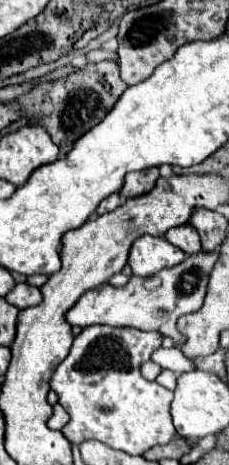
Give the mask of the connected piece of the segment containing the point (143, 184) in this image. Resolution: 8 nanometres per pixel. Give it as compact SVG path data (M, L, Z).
M158 167L144 169L144 171L134 171L134 173L130 173L130 177L126 177L126 185L120 189L120 193L128 199L144 195L144 193L154 189L158 177L160 177Z

